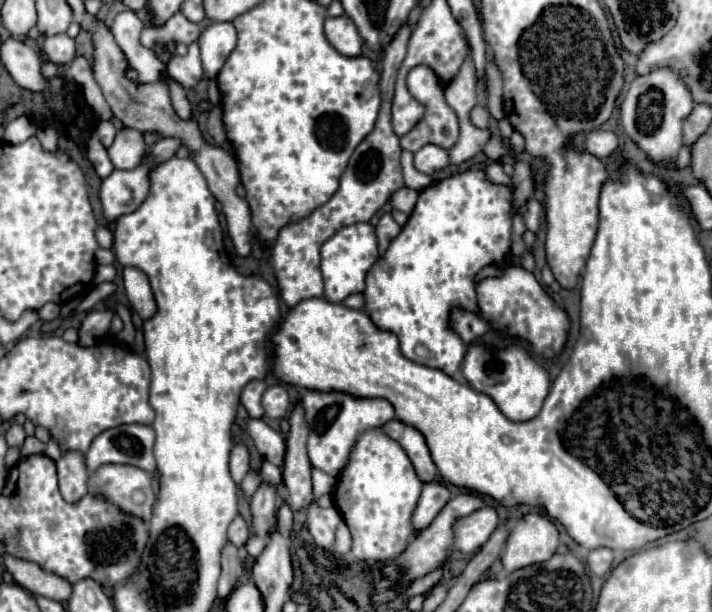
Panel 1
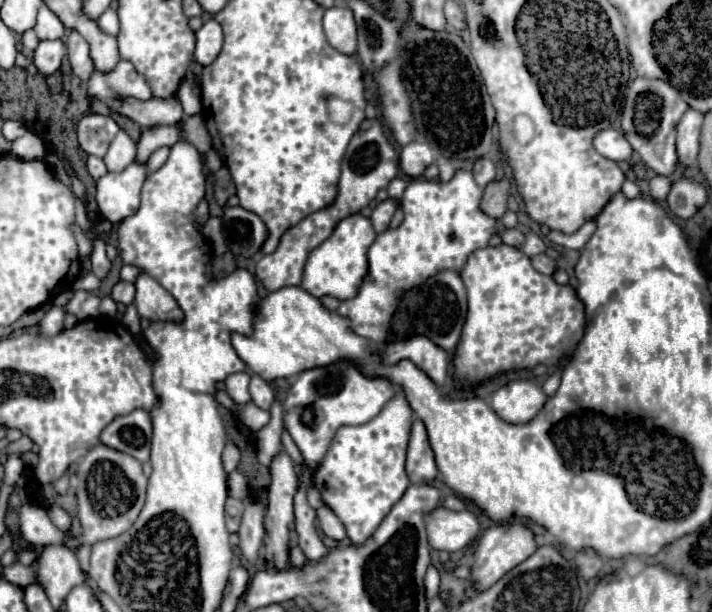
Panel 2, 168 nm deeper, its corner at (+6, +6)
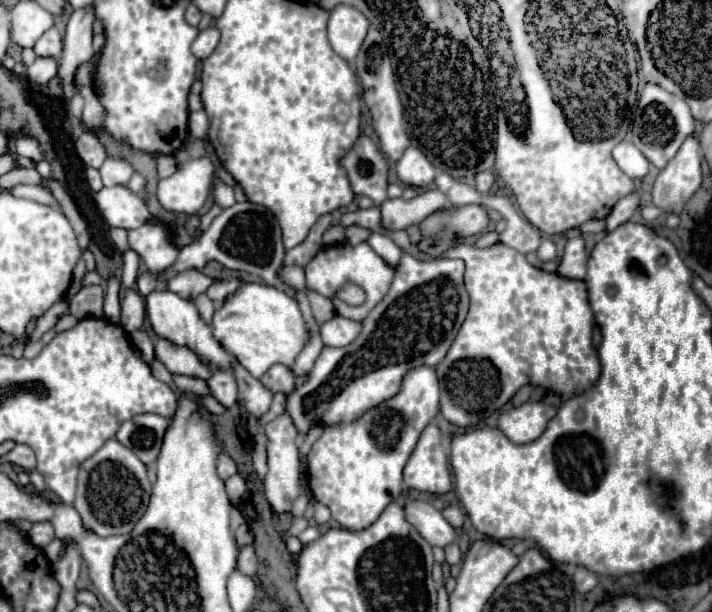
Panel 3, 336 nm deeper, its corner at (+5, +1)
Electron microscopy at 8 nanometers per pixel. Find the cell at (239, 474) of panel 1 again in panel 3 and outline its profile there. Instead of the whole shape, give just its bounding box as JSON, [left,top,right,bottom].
[217,453,237,479]

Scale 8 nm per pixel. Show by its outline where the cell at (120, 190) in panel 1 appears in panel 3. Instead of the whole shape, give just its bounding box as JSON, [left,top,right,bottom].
[97,185,151,231]

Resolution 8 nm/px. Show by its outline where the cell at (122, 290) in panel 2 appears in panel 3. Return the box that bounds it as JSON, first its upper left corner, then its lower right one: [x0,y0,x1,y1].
[137,201,291,297]

